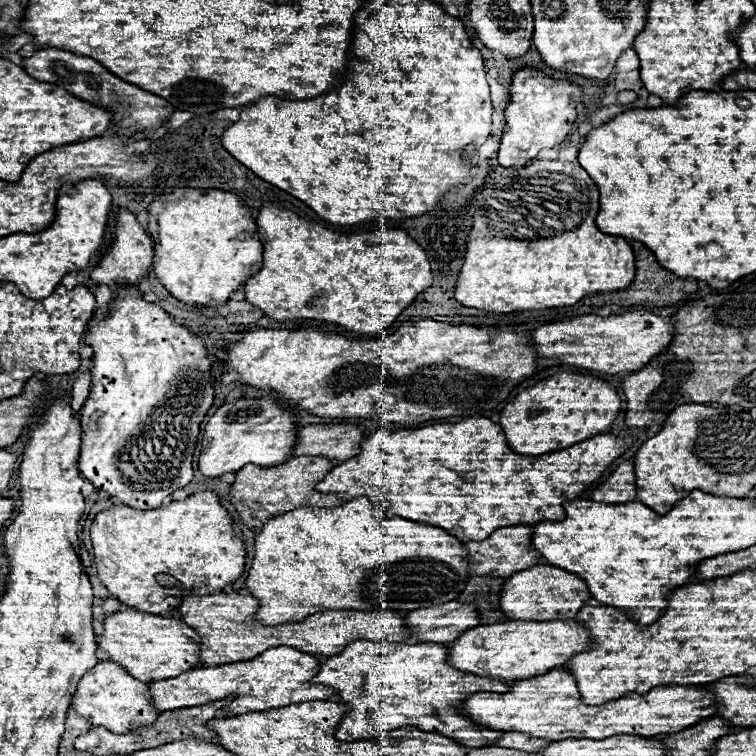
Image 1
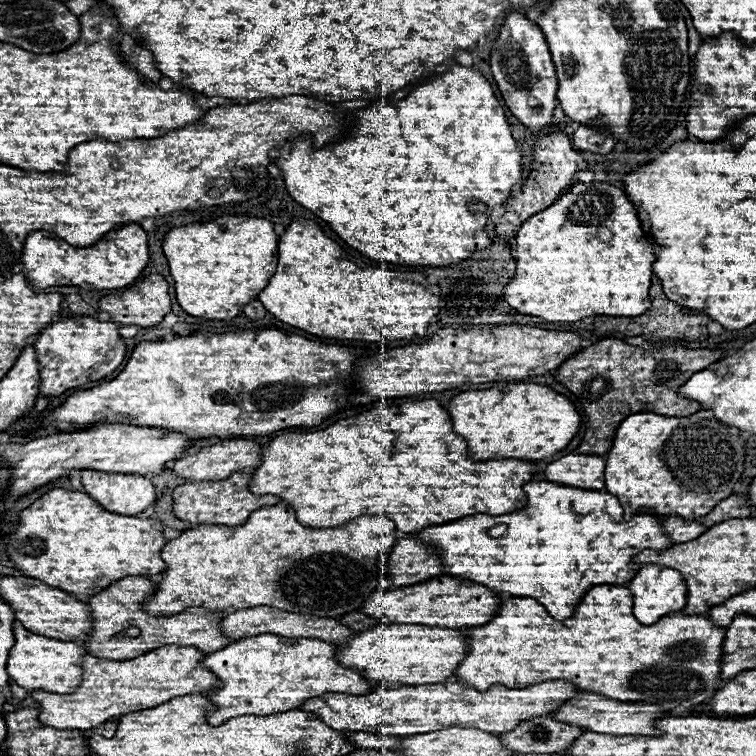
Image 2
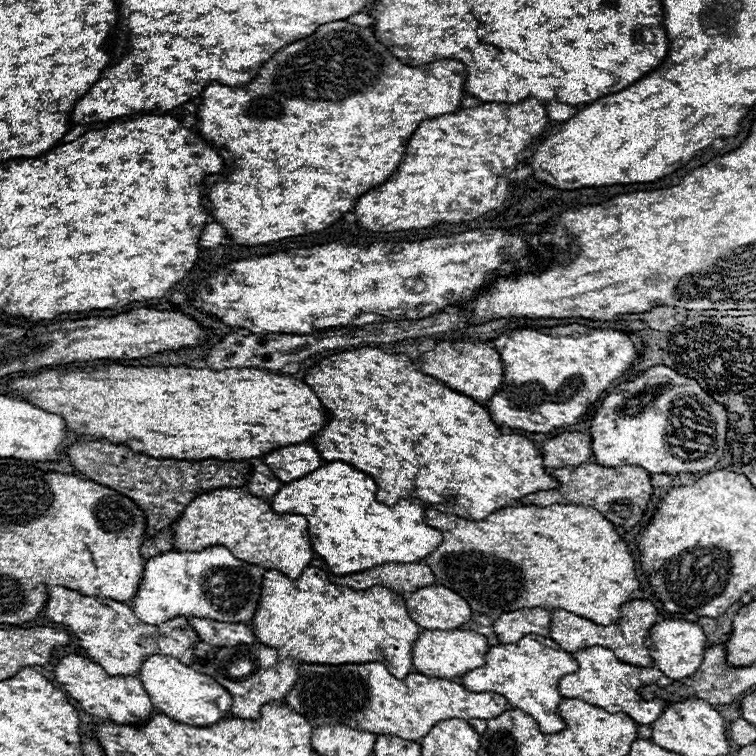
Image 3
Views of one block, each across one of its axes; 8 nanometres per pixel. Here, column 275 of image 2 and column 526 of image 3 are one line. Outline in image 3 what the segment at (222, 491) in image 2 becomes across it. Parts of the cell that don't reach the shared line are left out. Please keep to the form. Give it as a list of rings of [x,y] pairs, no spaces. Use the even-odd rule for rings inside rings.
[[[584,462],[576,468],[560,468],[554,470],[552,476],[558,480],[558,488],[554,490],[542,490],[536,494],[528,494],[520,498],[520,504],[534,504],[534,506],[550,506],[554,502],[560,504],[574,504],[574,506],[592,506],[598,512],[606,516],[614,526],[630,528],[636,526],[642,518],[642,514],[648,508],[652,484],[650,474],[638,466],[616,466],[616,468],[604,468],[594,462]]]

